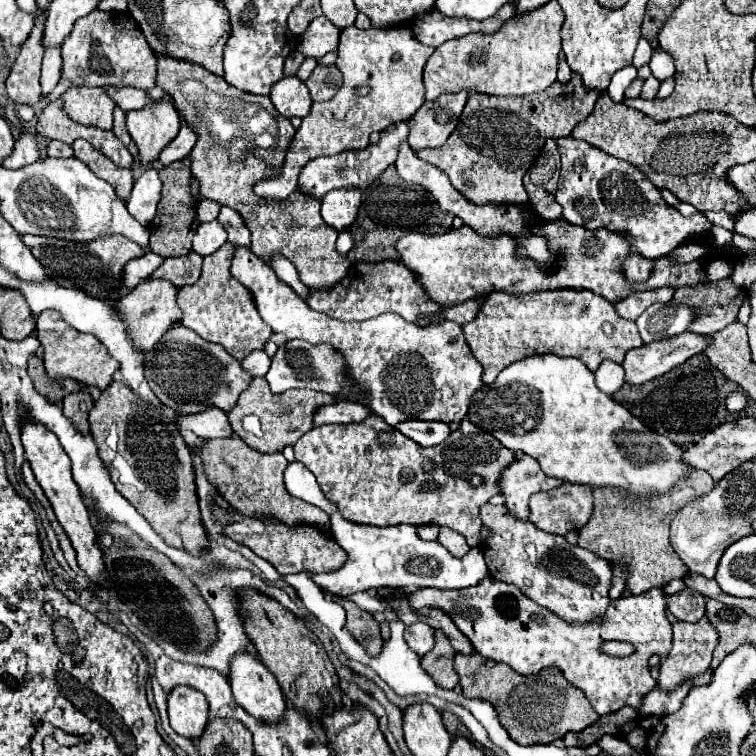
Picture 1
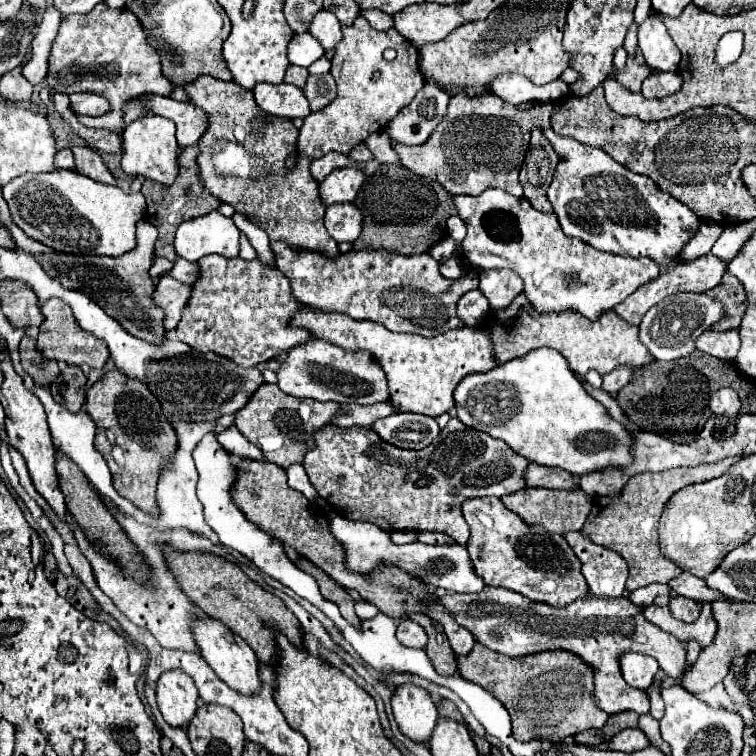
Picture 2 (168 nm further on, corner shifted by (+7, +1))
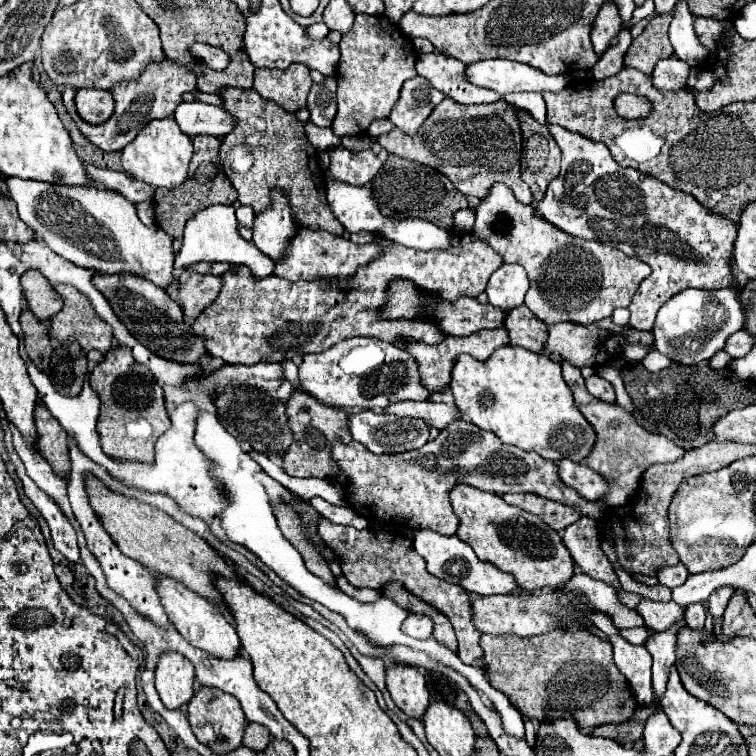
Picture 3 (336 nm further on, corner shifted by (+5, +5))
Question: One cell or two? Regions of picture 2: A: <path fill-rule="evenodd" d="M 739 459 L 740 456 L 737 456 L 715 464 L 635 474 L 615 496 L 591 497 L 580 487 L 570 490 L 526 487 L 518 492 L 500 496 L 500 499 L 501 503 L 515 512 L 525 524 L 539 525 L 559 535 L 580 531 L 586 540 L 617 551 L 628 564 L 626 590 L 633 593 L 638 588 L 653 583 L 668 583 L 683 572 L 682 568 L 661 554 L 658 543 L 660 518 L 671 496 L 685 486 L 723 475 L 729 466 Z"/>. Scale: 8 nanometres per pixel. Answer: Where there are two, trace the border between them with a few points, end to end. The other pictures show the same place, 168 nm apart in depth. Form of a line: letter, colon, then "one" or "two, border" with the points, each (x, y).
A: two, border (594, 497), (590, 512), (580, 531)

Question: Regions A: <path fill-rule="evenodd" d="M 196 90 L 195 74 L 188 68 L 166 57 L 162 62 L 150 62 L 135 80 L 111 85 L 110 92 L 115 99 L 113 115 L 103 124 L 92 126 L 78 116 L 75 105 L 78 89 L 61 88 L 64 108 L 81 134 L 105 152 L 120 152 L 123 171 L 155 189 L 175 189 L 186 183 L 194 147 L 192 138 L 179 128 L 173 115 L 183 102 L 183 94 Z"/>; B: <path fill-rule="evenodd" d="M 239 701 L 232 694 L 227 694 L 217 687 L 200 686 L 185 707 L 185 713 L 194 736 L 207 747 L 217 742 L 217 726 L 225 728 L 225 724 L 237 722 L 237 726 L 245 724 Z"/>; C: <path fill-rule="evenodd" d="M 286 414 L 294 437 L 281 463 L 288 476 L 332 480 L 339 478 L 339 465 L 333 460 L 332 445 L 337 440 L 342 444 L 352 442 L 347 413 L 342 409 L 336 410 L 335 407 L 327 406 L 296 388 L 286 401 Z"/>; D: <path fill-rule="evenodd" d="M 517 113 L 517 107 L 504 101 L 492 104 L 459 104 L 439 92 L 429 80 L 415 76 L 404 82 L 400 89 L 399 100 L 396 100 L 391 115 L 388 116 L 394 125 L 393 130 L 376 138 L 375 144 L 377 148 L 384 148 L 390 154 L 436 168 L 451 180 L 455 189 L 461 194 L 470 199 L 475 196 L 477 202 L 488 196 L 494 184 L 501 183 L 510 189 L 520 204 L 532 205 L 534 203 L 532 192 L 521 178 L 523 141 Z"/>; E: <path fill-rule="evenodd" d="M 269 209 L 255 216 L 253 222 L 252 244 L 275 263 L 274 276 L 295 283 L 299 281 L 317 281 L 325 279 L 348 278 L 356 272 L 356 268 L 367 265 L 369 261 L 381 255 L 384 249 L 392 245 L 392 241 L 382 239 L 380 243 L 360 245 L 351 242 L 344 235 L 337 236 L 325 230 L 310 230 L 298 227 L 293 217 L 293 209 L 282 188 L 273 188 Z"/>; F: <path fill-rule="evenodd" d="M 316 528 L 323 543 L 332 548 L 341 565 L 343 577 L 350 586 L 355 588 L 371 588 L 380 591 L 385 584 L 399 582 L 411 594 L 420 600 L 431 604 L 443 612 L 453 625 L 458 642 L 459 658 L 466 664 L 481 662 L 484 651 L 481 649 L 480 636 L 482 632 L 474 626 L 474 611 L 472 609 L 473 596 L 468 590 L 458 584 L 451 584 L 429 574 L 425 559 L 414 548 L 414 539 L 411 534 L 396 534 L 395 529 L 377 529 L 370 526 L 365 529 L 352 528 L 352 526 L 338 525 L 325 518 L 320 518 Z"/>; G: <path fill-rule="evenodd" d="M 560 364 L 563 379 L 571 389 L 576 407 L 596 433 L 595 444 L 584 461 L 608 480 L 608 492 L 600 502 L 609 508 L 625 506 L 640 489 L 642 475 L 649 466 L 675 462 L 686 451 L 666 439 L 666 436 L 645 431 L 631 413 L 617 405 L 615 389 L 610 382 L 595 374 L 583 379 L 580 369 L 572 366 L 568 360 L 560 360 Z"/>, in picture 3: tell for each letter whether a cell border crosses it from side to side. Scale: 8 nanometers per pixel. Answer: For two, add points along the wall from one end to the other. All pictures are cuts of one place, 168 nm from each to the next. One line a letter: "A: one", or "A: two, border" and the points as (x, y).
A: two, border (172, 116), (152, 119), (119, 151)
B: one
C: one
D: two, border (446, 97), (433, 109), (415, 132), (409, 134), (396, 126), (394, 127)
E: two, border (299, 228), (287, 245), (283, 258), (276, 262)
F: one
G: two, border (584, 379), (584, 386), (596, 399), (607, 403), (615, 403)

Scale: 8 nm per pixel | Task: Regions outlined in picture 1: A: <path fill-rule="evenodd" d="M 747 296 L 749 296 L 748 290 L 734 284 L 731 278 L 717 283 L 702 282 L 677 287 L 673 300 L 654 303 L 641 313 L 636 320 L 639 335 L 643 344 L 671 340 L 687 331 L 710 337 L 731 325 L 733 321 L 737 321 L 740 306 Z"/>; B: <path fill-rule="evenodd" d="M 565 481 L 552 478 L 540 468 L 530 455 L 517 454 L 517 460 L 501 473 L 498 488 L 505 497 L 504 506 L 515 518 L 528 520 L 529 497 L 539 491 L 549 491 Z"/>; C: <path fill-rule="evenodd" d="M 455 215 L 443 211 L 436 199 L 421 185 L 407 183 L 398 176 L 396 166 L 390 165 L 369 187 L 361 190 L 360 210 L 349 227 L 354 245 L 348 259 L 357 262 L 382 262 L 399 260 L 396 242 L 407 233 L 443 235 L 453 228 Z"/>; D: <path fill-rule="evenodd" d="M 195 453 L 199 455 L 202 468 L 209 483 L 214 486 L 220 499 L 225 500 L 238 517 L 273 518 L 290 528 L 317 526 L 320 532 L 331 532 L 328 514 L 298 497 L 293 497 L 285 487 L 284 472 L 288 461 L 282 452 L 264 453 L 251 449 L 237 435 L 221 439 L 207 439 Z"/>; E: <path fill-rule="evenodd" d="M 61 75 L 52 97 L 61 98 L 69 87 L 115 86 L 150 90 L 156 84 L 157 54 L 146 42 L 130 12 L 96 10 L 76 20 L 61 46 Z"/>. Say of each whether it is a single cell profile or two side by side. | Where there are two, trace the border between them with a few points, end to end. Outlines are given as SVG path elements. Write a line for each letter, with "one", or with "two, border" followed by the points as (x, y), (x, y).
A: two, border (673, 300), (684, 302), (696, 310), (697, 315), (688, 326), (688, 330)
B: one
C: one
D: one
E: one

